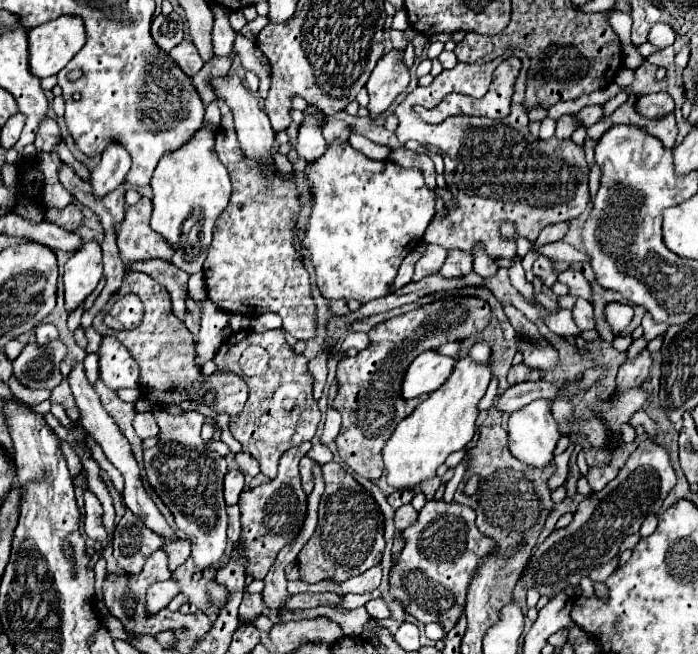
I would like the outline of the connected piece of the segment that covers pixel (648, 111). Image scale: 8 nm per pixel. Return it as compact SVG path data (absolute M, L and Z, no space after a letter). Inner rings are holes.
M658 92L658 94L638 94L634 108L638 114L642 114L648 120L658 120L670 112L674 112L674 100L670 98L668 92Z

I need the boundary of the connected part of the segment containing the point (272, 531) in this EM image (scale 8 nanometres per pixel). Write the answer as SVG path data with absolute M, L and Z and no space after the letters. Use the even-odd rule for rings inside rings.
M304 442L296 448L290 448L284 452L278 464L278 476L270 482L264 482L256 488L244 490L240 494L240 512L242 512L242 540L246 542L248 550L248 574L262 580L266 578L270 566L276 562L278 552L290 544L296 534L302 530L306 520L306 506L308 496L304 494L300 486L300 474L298 474L298 462L306 452L310 450L310 442Z

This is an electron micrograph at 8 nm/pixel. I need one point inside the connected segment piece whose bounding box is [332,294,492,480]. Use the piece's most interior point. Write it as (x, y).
(369, 397)

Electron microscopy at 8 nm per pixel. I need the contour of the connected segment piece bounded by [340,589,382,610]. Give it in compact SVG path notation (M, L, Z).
M379 589L374 590L370 594L346 594L342 597L342 604L340 608L352 610L364 606L368 600L378 599L381 597L382 592Z

